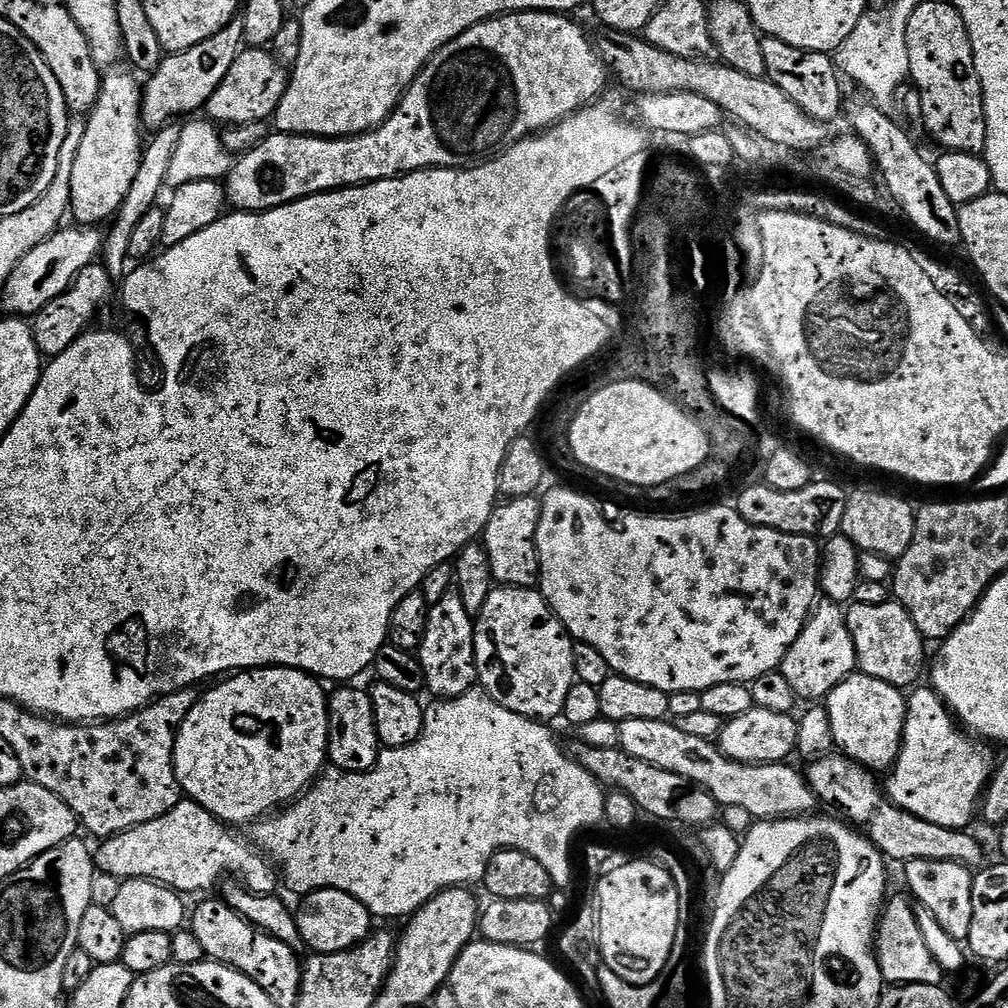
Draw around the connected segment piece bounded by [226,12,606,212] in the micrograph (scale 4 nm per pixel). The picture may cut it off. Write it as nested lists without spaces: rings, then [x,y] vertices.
[[[509,12],[506,16],[494,16],[482,24],[468,28],[458,38],[454,38],[446,46],[442,46],[428,61],[428,65],[416,75],[416,80],[408,87],[399,106],[389,114],[387,120],[377,128],[361,132],[358,136],[342,136],[329,138],[327,136],[297,136],[294,132],[273,131],[257,148],[252,148],[244,157],[237,159],[232,165],[232,171],[226,177],[226,200],[237,212],[269,212],[283,204],[301,200],[307,196],[317,196],[323,192],[336,192],[340,188],[356,188],[359,184],[373,184],[379,180],[392,180],[395,176],[403,176],[405,172],[421,172],[424,168],[467,168],[473,164],[482,164],[493,156],[512,148],[520,140],[526,140],[537,132],[560,120],[565,120],[572,112],[577,112],[595,101],[604,88],[606,69],[601,60],[595,43],[584,37],[584,32],[578,25],[564,14],[555,12]]]

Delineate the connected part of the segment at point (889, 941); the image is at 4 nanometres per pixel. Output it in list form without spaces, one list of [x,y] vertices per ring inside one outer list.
[[[907,895],[896,896],[885,903],[876,925],[876,960],[880,964],[880,972],[889,985],[902,984],[938,984],[943,985],[946,973],[942,966],[934,960],[926,946],[926,938],[922,938],[922,930],[916,921],[916,909]]]

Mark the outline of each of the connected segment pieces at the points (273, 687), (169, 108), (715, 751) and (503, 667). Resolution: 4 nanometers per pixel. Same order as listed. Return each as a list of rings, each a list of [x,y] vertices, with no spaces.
[[[253,668],[251,670],[240,670],[229,675],[227,679],[217,688],[212,688],[208,693],[201,695],[196,704],[186,714],[186,722],[176,735],[176,749],[174,750],[174,762],[176,763],[176,777],[180,783],[180,791],[189,800],[200,804],[208,813],[217,820],[229,825],[236,824],[251,825],[253,822],[275,813],[292,803],[293,800],[300,799],[309,788],[315,784],[320,773],[325,771],[328,759],[328,696],[324,692],[325,685],[317,677],[309,676],[307,672],[300,671],[299,668]]]
[[[237,18],[232,20],[225,28],[218,30],[206,42],[198,42],[198,46],[190,46],[190,50],[173,52],[165,55],[164,60],[156,70],[148,77],[142,88],[144,101],[140,107],[142,124],[145,129],[155,130],[165,128],[173,123],[176,116],[191,117],[193,114],[205,107],[208,99],[222,86],[222,78],[234,66],[234,58],[245,47],[244,22]]]
[[[621,720],[620,726],[620,748],[626,754],[634,758],[642,758],[642,762],[650,762],[650,766],[658,766],[662,770],[670,770],[674,774],[682,774],[682,778],[690,778],[698,786],[702,786],[716,800],[717,805],[728,808],[741,808],[744,812],[756,816],[757,821],[761,820],[782,820],[795,818],[815,813],[818,808],[818,801],[808,785],[807,779],[800,776],[791,768],[791,763],[782,764],[739,764],[726,754],[720,752],[719,747],[711,740],[694,738],[678,730],[675,722],[662,720]]]
[[[493,587],[490,598],[486,598],[486,606],[482,606],[474,623],[474,650],[479,687],[502,706],[506,706],[506,710],[522,714],[527,720],[552,722],[555,716],[557,719],[566,706],[566,693],[572,684],[577,683],[574,641],[539,591],[530,588]]]

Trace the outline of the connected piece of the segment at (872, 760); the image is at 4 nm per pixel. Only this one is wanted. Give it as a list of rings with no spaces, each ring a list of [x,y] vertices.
[[[857,670],[842,682],[838,682],[838,686],[834,686],[834,690],[826,697],[826,707],[830,714],[833,745],[843,755],[876,774],[891,769],[896,759],[900,757],[900,747],[904,741],[904,723],[908,713],[906,696],[901,689],[890,686],[878,678],[870,678],[864,672]]]

